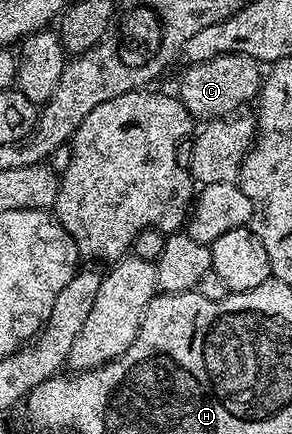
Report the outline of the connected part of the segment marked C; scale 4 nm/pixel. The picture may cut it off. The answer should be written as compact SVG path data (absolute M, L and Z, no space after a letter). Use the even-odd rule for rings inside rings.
M220 53L210 61L199 61L188 66L189 70L181 77L181 93L179 99L183 107L187 107L189 114L195 119L216 119L236 114L249 100L260 94L263 80L263 69L256 59L242 53Z

